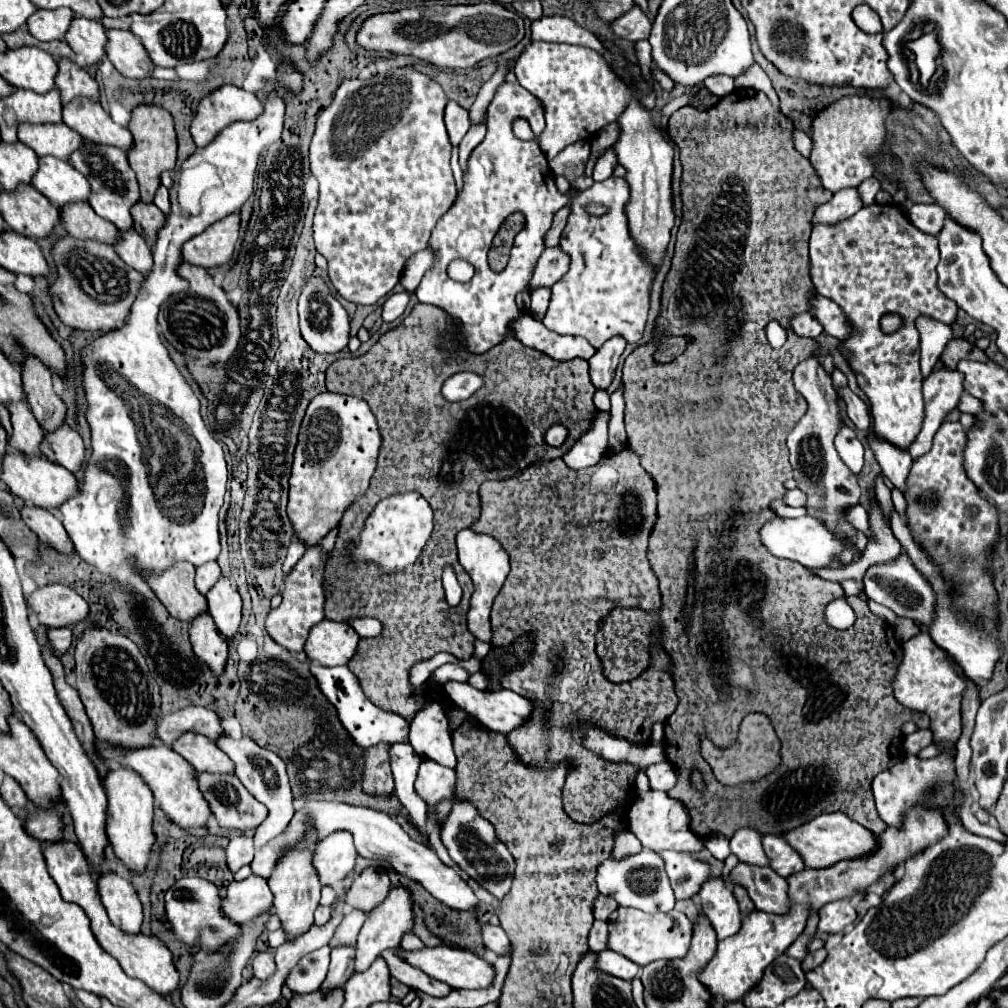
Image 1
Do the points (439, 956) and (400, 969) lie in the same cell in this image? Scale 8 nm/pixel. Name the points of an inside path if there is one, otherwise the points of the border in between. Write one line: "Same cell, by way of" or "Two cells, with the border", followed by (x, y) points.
Two cells, with the border (398, 948), (398, 952), (410, 964), (420, 967), (421, 971), (430, 975), (433, 979), (446, 983), (452, 989)

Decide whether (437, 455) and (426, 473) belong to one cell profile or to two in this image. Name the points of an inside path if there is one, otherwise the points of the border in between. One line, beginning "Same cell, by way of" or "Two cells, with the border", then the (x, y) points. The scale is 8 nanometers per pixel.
Same cell, by way of (435, 467)

